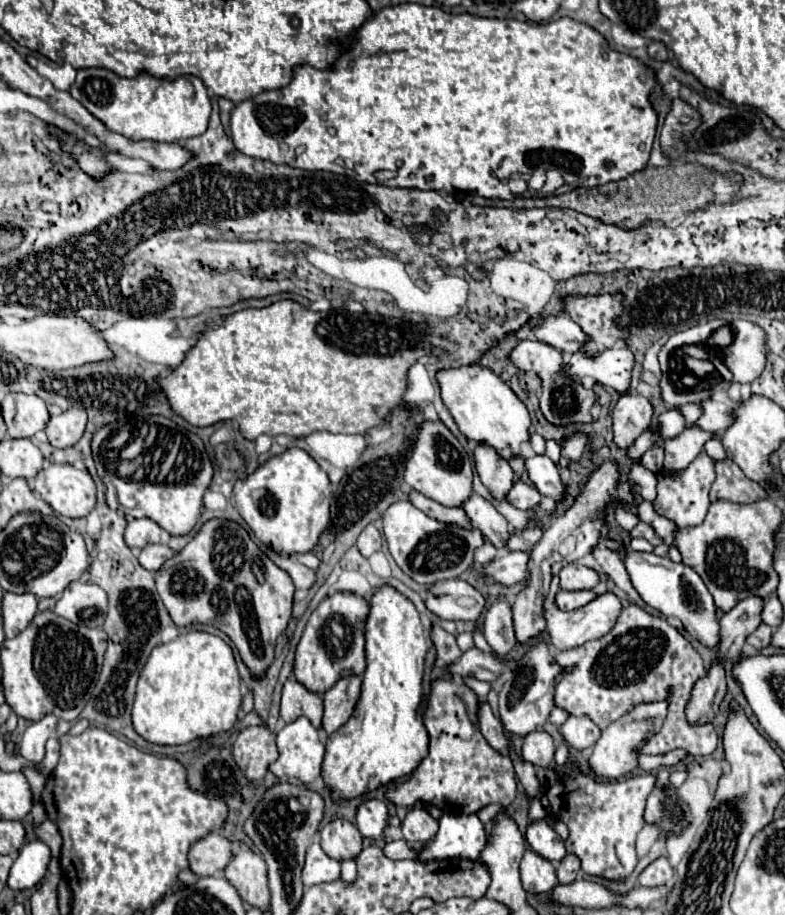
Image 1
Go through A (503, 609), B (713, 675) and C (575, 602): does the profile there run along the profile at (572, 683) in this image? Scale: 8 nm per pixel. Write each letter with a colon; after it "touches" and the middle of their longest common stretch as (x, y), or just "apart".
A: apart
B: touches (688, 703)
C: apart

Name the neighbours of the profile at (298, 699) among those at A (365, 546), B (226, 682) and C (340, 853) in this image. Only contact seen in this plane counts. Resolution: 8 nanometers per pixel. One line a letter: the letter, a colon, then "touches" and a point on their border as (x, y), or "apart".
A: apart
B: apart
C: apart

